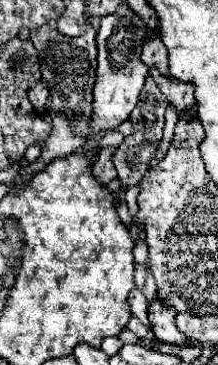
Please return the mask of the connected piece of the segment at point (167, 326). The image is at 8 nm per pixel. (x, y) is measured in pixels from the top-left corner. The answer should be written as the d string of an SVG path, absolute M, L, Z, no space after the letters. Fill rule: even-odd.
M154 298L148 304L148 320L152 324L152 332L160 342L172 344L172 346L184 346L190 342L188 336L184 336L178 328L176 328L176 310L170 308L166 302L162 302L160 298Z

